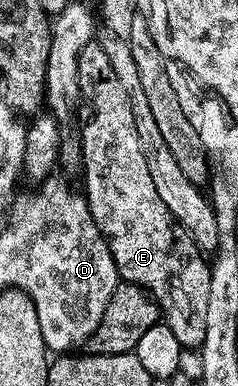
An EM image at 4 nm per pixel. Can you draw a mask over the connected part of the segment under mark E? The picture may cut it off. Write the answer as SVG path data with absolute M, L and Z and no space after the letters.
M99 41L88 43L86 49L78 53L78 85L81 96L85 100L88 98L92 106L92 116L84 127L82 138L82 191L87 198L92 219L108 243L121 280L140 287L155 300L160 306L163 322L178 338L181 348L198 349L206 337L206 301L210 301L212 276L210 263L196 242L188 236L187 229L174 218L170 209L166 209L162 197L158 197L158 192L154 190L154 181L150 181L150 169L146 169L146 157L142 157L142 145L138 142L138 125L134 121L130 97L126 97L126 89L122 89L122 81L118 81L118 73L114 73L114 68L106 58L106 49L102 49Z

